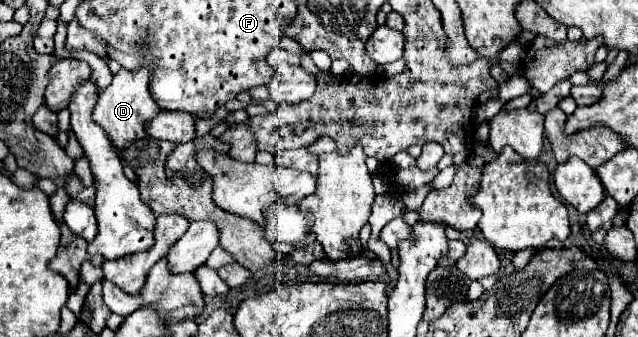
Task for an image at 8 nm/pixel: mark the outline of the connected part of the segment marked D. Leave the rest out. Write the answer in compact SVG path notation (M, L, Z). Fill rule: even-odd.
M143 62L143 66L139 66L137 70L121 68L113 76L113 82L99 94L99 100L93 108L93 120L109 134L109 138L117 150L119 150L119 146L123 148L127 142L143 138L145 122L151 120L159 112L159 106L149 92L151 74L153 74L151 62Z

